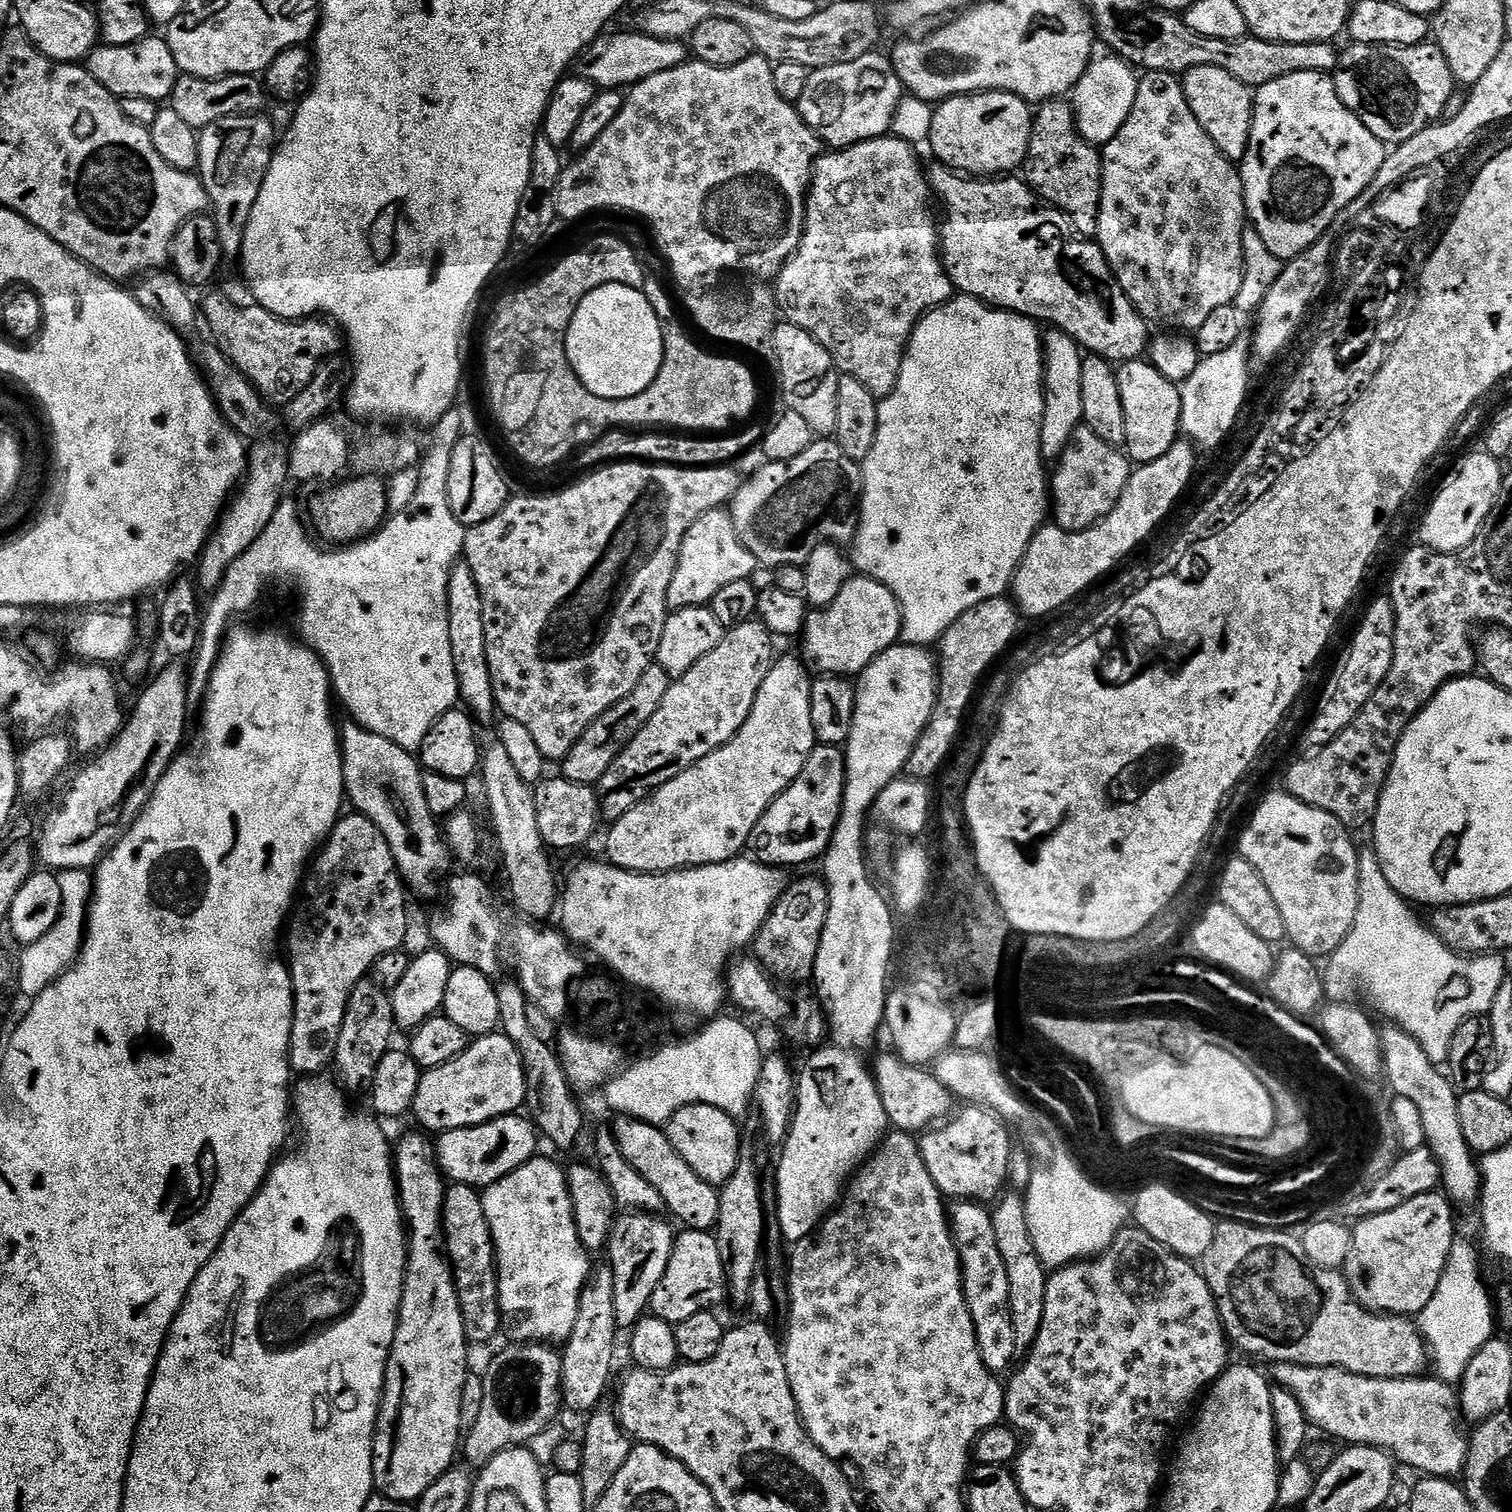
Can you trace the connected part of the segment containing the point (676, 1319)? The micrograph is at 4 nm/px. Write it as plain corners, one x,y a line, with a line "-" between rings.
684,1230
675,1237
673,1253
670,1254
669,1265
662,1280
654,1290
650,1312
651,1315
662,1318
667,1324
673,1326
686,1322
686,1318
694,1318
694,1314
719,1309
719,1304
728,1296
728,1274
724,1270
720,1247
712,1232
693,1232

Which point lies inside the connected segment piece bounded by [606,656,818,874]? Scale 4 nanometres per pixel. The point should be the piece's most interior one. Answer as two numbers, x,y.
706,815

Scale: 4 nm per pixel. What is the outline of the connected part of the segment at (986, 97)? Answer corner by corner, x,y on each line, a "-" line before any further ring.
974,92
967,96
951,96
949,100
941,100
935,105
934,108
934,126
930,126
930,134
927,138
927,143
932,144
932,152
939,163
944,164
946,167
955,170
960,174
967,174
969,177
979,178
1000,178
1005,174
1012,174
1012,172
1021,167
1028,153
1030,146
1030,138
1032,137
1032,121
1034,119
1033,109
1030,107
1027,100
1018,98
1009,92

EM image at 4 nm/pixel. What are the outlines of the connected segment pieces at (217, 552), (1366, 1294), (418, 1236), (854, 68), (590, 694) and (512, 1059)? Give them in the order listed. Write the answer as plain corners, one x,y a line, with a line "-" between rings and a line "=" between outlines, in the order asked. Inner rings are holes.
264,438
251,445
246,479
220,523
216,525
216,531
212,533
211,539
205,544
202,557
198,562
198,569
200,568
198,584
201,589
202,587
208,588
207,590
217,588
228,567
258,539
262,530
266,530
270,518
274,518
274,510
278,510
281,499
285,495
284,487
290,484
289,449
285,442
283,444
280,440
272,439
276,438
=
1434,1191
1418,1194
1418,1198
1394,1206
1394,1210
1386,1210
1386,1214
1355,1221
1350,1252
1342,1269
1352,1299
1377,1314
1419,1317
1426,1302
1434,1296
1452,1245
1458,1239
1452,1211
1454,1208
1447,1195
=
408,1136
394,1148
400,1211
406,1221
408,1263
404,1266
404,1293
400,1313
396,1315
396,1333
384,1375
384,1396
392,1396
393,1402
400,1404
400,1409
397,1412
381,1411
380,1419
376,1422
376,1440
372,1443
372,1478
375,1491
379,1495
405,1502
419,1500
422,1493
430,1490
430,1486
434,1486
434,1482
438,1482
438,1478
442,1478
442,1474
453,1467
455,1460
452,1459
458,1456
458,1449
462,1444
460,1419
463,1387
466,1386
470,1373
470,1341
464,1333
456,1283
444,1247
446,1180
436,1162
433,1141
428,1141
429,1137
424,1136
=
878,52
867,53
868,72
864,72
865,57
860,54
853,60
833,62
809,71
798,105
800,116
829,149
849,148
863,140
879,140
891,133
894,110
898,110
898,102
906,89
891,59
887,55
879,56
=
613,462
601,466
580,478
577,484
564,488
561,492
552,492
549,496
516,496
513,495
508,505
494,518
481,524
473,524
464,533
463,559
478,582
478,594
482,594
482,610
486,626
486,662
490,666
492,689
495,691
497,709
507,718
520,722
534,738
535,745
544,755
545,761
562,762
570,750
582,738
585,730
610,706
622,702
638,678
656,659
658,642
662,642
662,630
668,620
668,591
674,578
682,538
702,514
727,505
736,496
742,483
739,476
729,466
709,466
707,468
681,468
679,466
657,466
651,462
=
503,1031
475,1037
458,1058
427,1069
418,1082
411,1115
432,1134
469,1128
519,1113
528,1099
528,1082
520,1051

